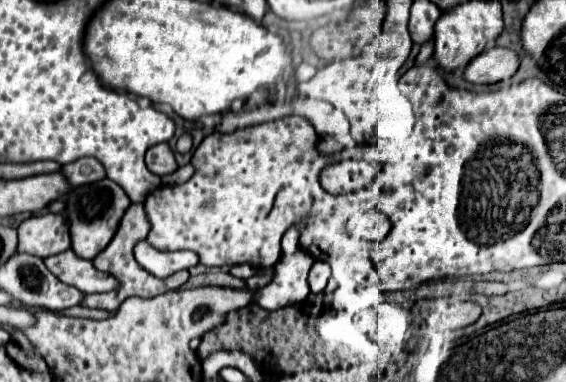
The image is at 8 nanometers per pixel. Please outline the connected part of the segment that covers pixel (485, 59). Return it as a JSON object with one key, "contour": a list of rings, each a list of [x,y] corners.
{"contour":[[[486,48],[464,68],[462,78],[472,84],[494,84],[510,78],[518,70],[518,54],[508,48]]]}

